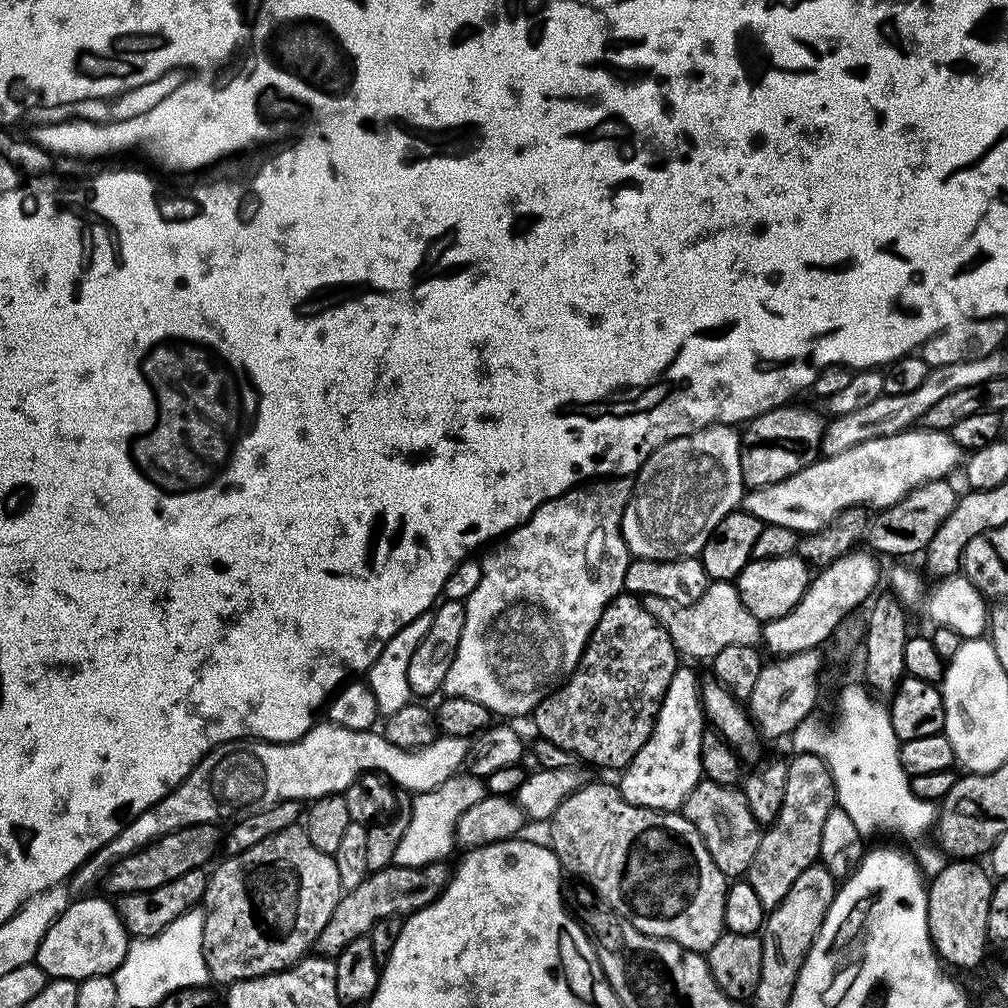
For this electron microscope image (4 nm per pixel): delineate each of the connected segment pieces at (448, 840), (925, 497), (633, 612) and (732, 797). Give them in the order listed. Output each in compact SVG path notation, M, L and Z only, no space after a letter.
M458 776L448 779L432 791L417 793L411 799L410 816L405 821L402 838L394 852L393 864L420 868L441 861L454 848L458 818L480 798L472 798L472 788L468 792L462 792L462 788L460 792L454 792L452 784L458 784Z
M925 479L924 484L916 487L894 506L881 509L872 519L866 533L866 542L875 553L886 556L910 556L923 553L938 527L950 516L959 500L959 493L953 490L948 480Z
M620 593L605 609L603 614L599 618L597 626L595 626L590 639L585 646L585 650L581 656L581 660L575 671L567 677L566 681L561 683L561 686L555 691L543 699L535 707L532 713L532 719L534 719L534 724L538 731L537 735L541 738L548 739L548 741L554 744L556 742L556 716L560 716L560 720L564 720L564 712L568 712L568 724L580 724L580 728L584 728L584 724L588 724L588 728L604 728L604 736L612 736L612 740L616 740L616 748L620 748L620 760L624 760L625 764L634 758L638 750L644 746L648 736L653 730L653 726L656 722L656 714L659 712L660 702L663 698L663 695L666 694L667 687L670 686L672 677L674 676L678 667L678 653L674 642L670 638L670 634L666 634L666 630L648 610L646 610L643 601L637 597L633 596L632 593Z
M704 778L685 798L682 814L692 823L694 830L698 830L706 850L710 850L710 858L714 858L714 866L718 866L724 876L740 878L747 873L750 862L754 862L754 854L758 854L762 828L752 816L739 787Z

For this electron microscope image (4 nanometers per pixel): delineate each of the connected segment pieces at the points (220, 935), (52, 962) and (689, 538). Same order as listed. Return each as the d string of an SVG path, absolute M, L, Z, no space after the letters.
M293 826L270 838L262 838L258 846L250 846L250 850L228 856L218 864L211 869L202 901L202 950L209 977L227 986L246 978L281 972L305 959L313 951L318 934L322 934L322 926L330 922L330 914L334 914L334 906L338 906L342 895L336 857L327 856L318 846L313 846L303 827Z
M92 895L76 898L73 904L71 901L50 930L46 930L46 938L42 938L35 963L48 977L79 982L91 976L112 976L126 958L130 937L116 913L115 903L103 895Z
M711 424L709 428L679 436L658 446L658 450L646 458L640 471L635 473L633 494L621 518L622 538L635 559L681 560L701 555L718 524L737 511L744 499L746 489L742 482L742 448L737 440L738 432L733 425Z

